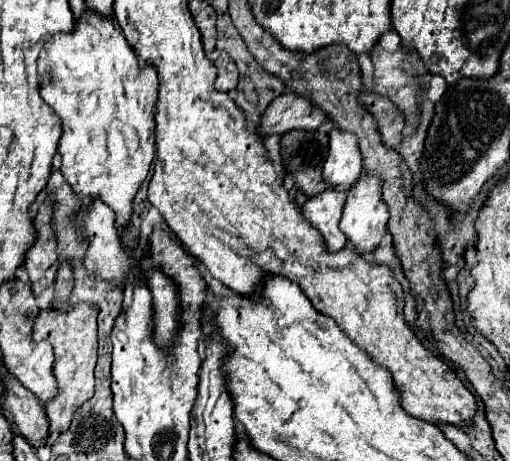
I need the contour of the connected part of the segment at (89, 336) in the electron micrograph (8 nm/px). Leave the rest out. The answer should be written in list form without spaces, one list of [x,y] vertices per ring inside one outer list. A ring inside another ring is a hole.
[[[78,303],[72,309],[44,309],[34,323],[34,341],[48,341],[54,349],[54,377],[58,383],[58,395],[52,397],[46,405],[46,417],[50,423],[50,435],[66,433],[72,423],[76,409],[92,399],[94,395],[94,365],[96,365],[96,315],[98,307],[90,303]]]

